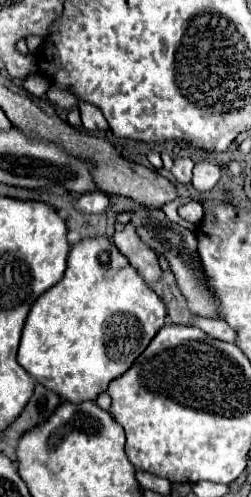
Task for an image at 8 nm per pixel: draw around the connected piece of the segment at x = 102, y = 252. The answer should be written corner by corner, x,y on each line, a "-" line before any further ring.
105,236
83,238
71,246
67,258
67,270
49,292
41,294
25,320
19,346
19,364
35,376
49,390
57,392
63,400
85,402
95,400
107,390
109,382
131,368
137,356
149,346
153,336
163,328
167,318
167,308
163,300
145,284
141,274
125,260
125,256
115,248
113,240

